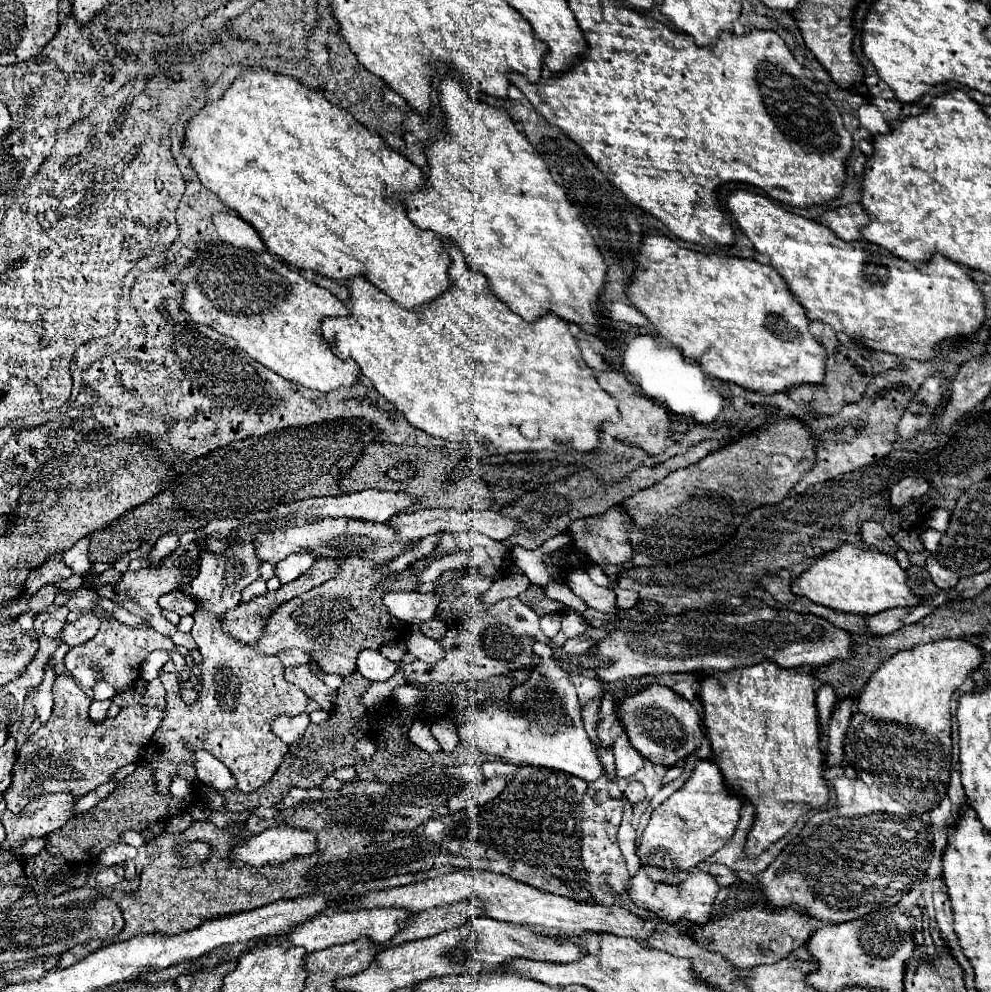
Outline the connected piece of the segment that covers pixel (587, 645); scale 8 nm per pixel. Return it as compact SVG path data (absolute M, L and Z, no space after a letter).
M571 637L565 643L565 653L587 653L595 649L595 641L591 637Z

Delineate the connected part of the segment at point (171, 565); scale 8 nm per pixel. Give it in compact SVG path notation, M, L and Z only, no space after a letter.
M165 557L165 559L161 561L161 567L143 567L143 569L139 569L139 571L127 571L127 573L123 575L123 579L119 581L119 585L115 585L115 599L113 599L113 601L119 603L121 607L125 607L127 611L131 611L131 613L135 613L135 615L139 615L139 617L143 617L143 619L147 619L147 621L151 621L151 627L153 627L155 631L159 631L159 633L171 637L175 645L183 645L183 647L187 647L187 649L197 649L193 637L191 637L191 635L185 635L185 633L179 633L179 631L161 615L161 607L155 603L161 595L171 593L171 591L177 591L183 583L187 583L189 579L193 579L193 577L195 577L195 575L193 575L193 569L197 569L197 567L199 567L199 559L197 559L197 563L185 563L185 557L181 557L181 559L167 559L167 557Z

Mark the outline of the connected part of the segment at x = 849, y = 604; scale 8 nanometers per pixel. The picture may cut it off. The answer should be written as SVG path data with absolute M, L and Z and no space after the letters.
M839 543L839 547L835 551L829 551L821 559L817 559L809 567L809 571L805 571L799 577L799 581L795 583L795 587L791 591L793 591L793 595L807 597L817 605L823 605L823 607L829 607L829 609L835 609L841 613L863 615L863 617L875 615L875 613L881 613L881 611L887 611L893 607L913 607L913 605L919 605L919 601L921 601L919 597L915 597L911 593L911 589L907 585L907 573L899 567L895 557L885 555L885 553L871 549L871 547L869 549L857 549L851 543Z

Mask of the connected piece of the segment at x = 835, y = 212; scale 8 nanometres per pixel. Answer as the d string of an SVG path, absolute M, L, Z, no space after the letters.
M847 205L847 207L837 207L831 209L823 215L823 219L827 221L827 227L837 233L843 241L855 243L861 241L861 229L869 223L869 215L865 213L865 209L861 205Z

